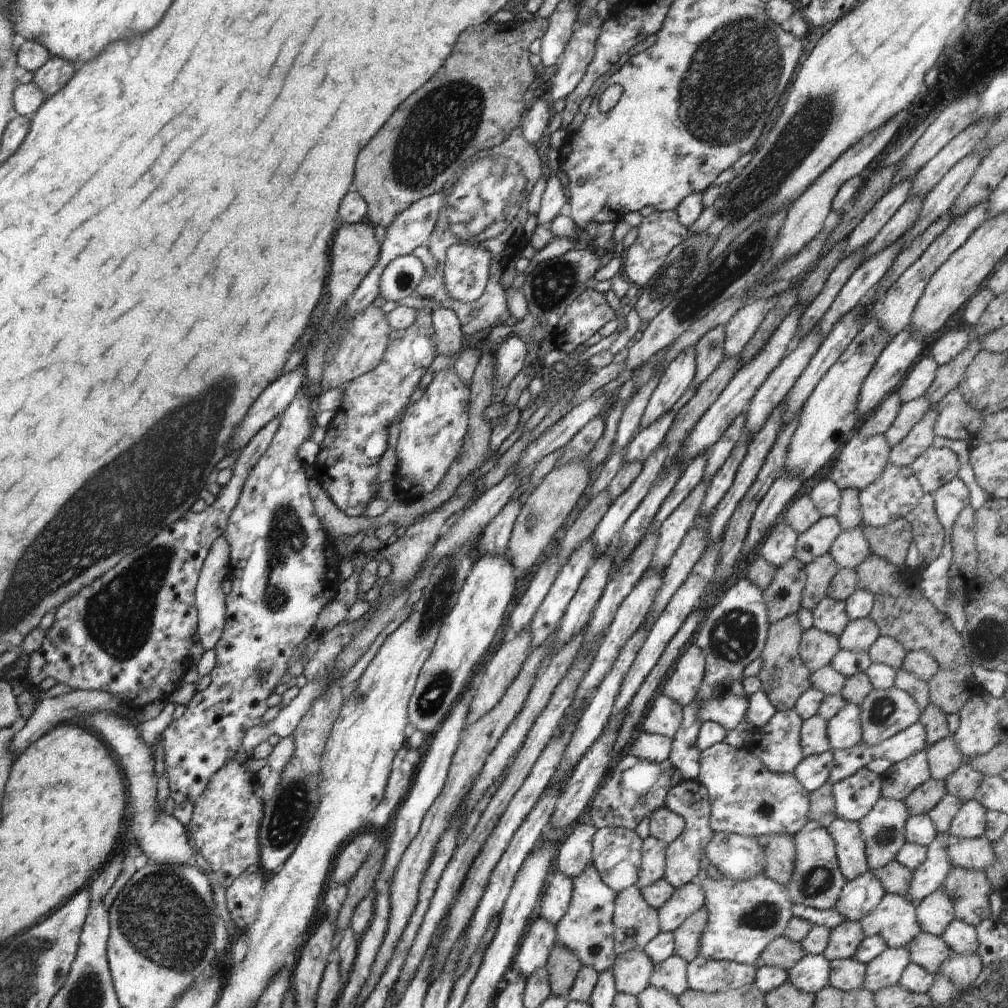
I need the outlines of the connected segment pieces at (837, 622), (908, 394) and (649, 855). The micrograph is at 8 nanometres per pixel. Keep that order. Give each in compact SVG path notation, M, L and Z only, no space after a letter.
M825 597L812 611L814 625L821 632L840 637L851 622L846 615L846 604L831 597Z
M930 355L922 358L912 370L910 374L904 378L904 382L900 384L897 394L900 396L902 404L908 403L926 394L928 388L935 382L935 377L939 365L931 358Z
M653 837L643 840L640 873L635 885L642 889L660 881L665 876L665 851L667 846Z

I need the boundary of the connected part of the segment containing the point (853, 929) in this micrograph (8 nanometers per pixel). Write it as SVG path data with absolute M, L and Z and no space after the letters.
M846 919L843 924L831 930L828 947L823 956L828 961L855 958L865 938L859 922Z

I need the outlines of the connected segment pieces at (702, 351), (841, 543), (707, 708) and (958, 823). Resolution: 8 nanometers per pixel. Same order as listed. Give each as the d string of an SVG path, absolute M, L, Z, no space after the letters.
M718 326L699 339L693 348L695 351L695 376L689 385L698 389L724 360L723 345L725 343L725 328Z
M863 526L844 530L832 544L831 558L839 567L856 569L872 554L866 541Z
M730 692L726 697L701 701L698 714L700 721L713 721L730 732L740 728L741 723L748 717L749 700L744 695Z
M973 799L964 802L956 817L952 820L949 833L952 837L974 839L983 837L987 810Z

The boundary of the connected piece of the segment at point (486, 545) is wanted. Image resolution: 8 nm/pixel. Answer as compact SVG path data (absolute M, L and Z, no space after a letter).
M511 500L498 512L488 527L480 534L478 553L482 555L499 555L506 558L513 527L516 523L521 504Z

